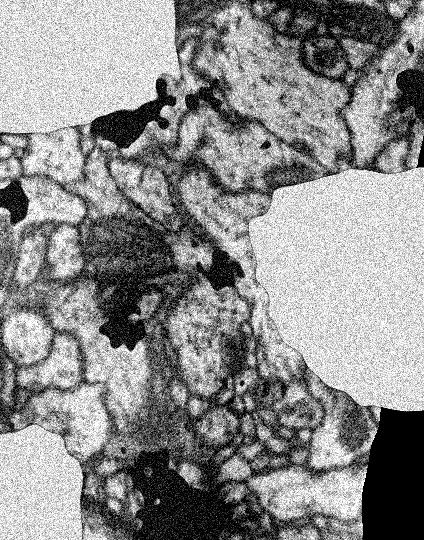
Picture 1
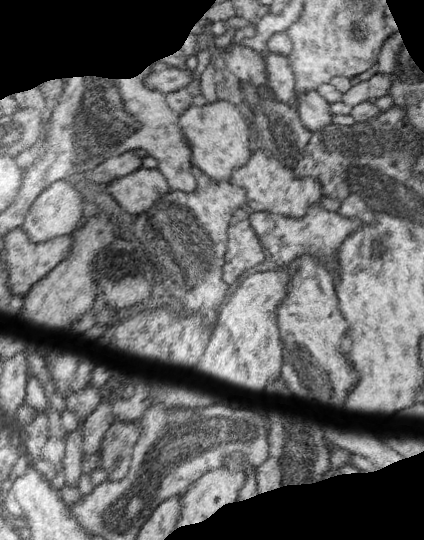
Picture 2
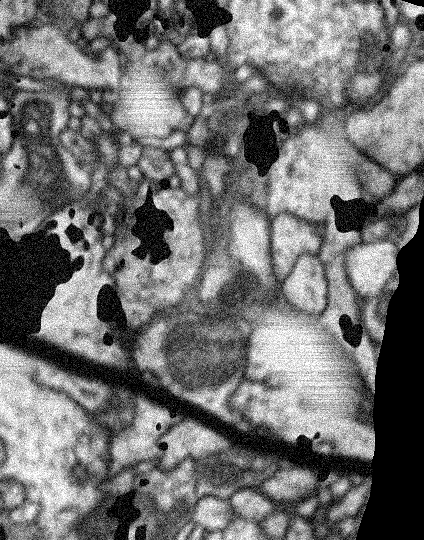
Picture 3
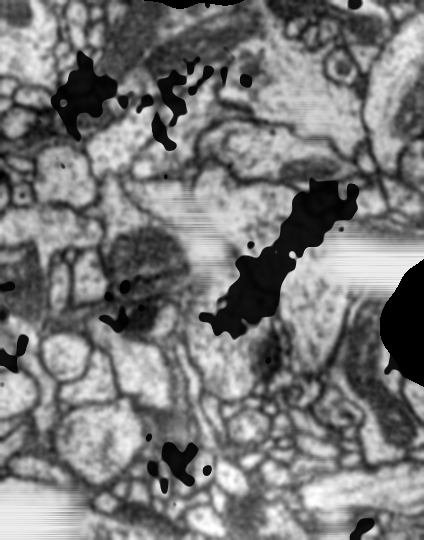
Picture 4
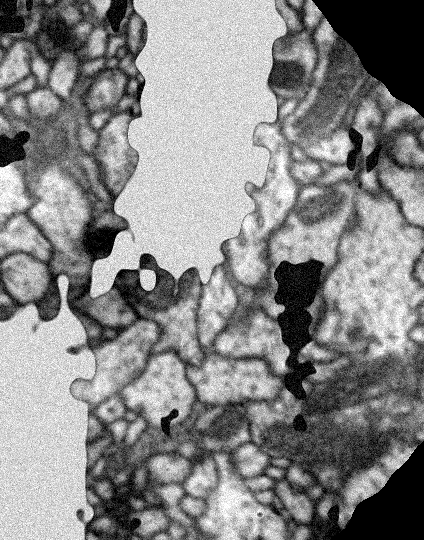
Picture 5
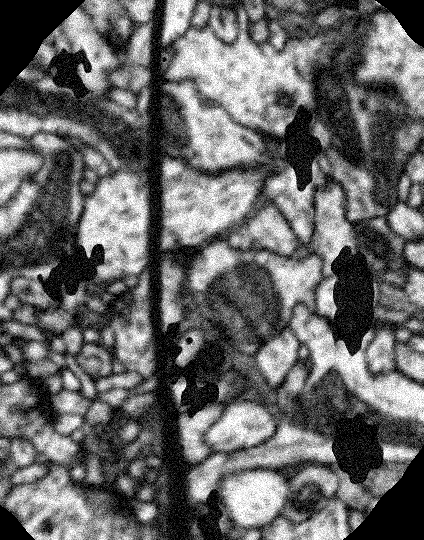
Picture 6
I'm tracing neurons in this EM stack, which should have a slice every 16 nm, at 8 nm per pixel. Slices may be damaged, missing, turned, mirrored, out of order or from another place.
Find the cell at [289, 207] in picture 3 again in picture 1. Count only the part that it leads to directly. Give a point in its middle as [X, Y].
[62, 428]

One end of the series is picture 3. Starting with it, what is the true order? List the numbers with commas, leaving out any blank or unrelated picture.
3, 6, 2, 4, 5, 1

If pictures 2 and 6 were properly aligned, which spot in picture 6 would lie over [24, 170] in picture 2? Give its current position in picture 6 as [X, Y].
[276, 468]

